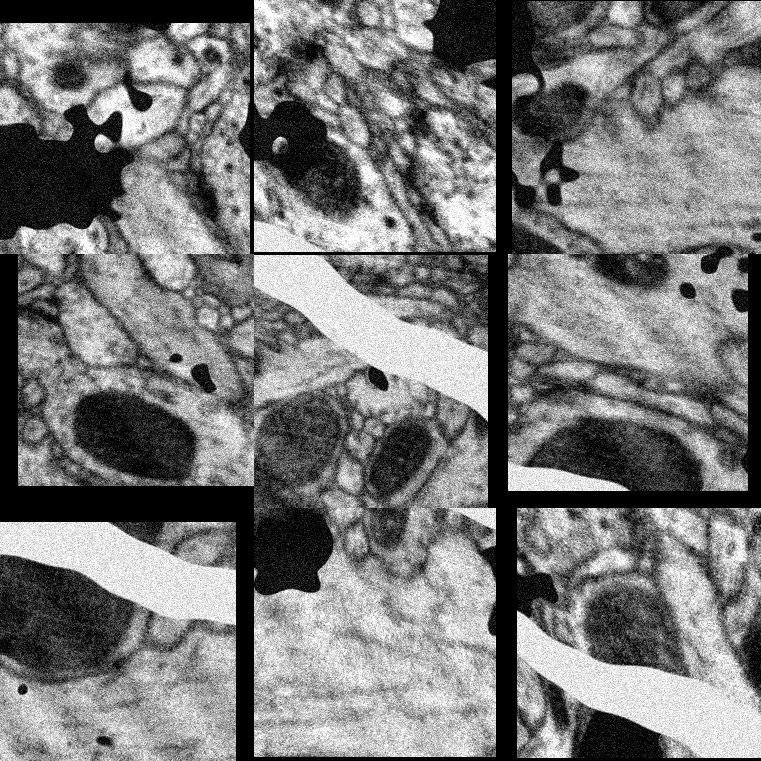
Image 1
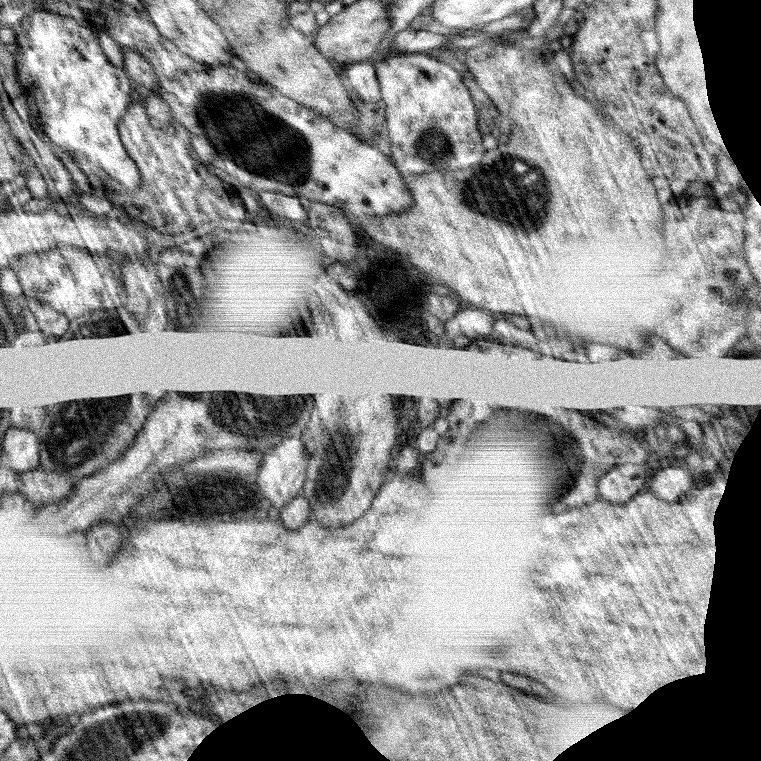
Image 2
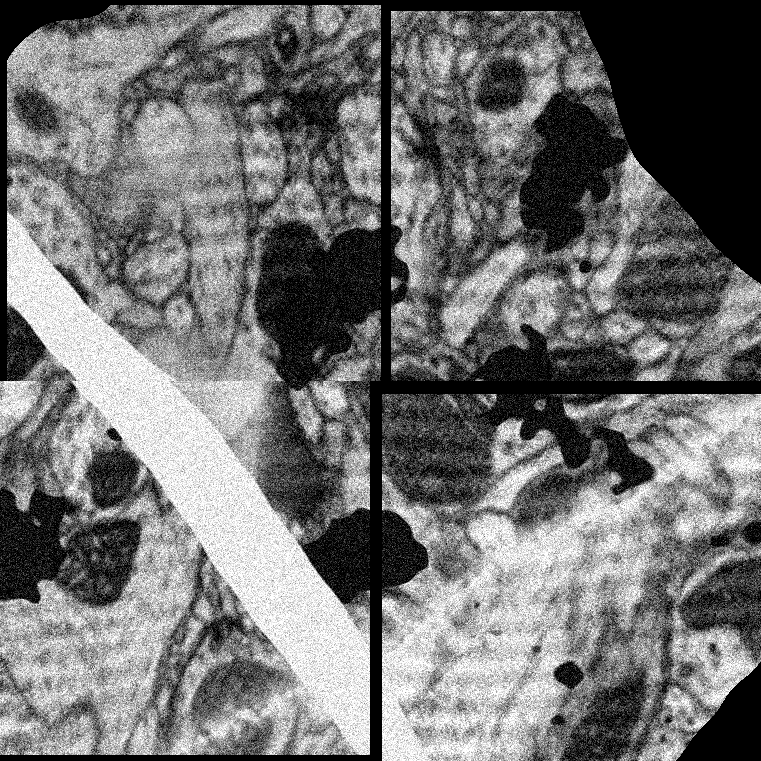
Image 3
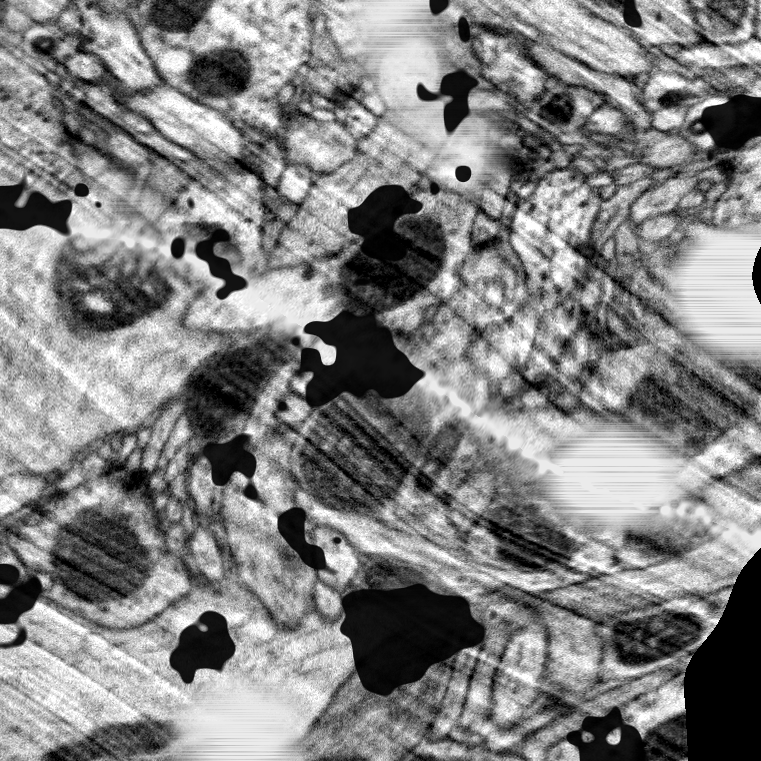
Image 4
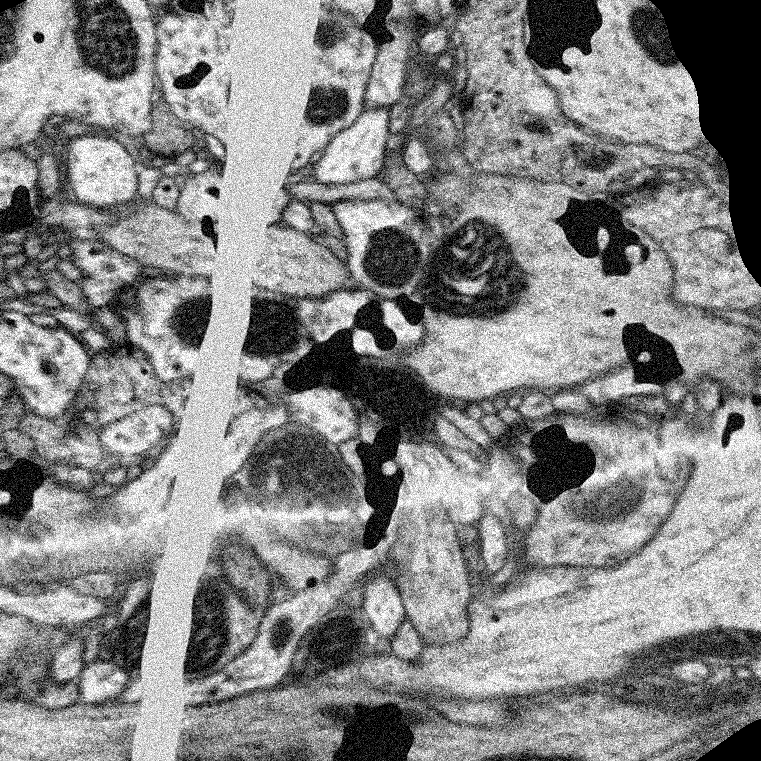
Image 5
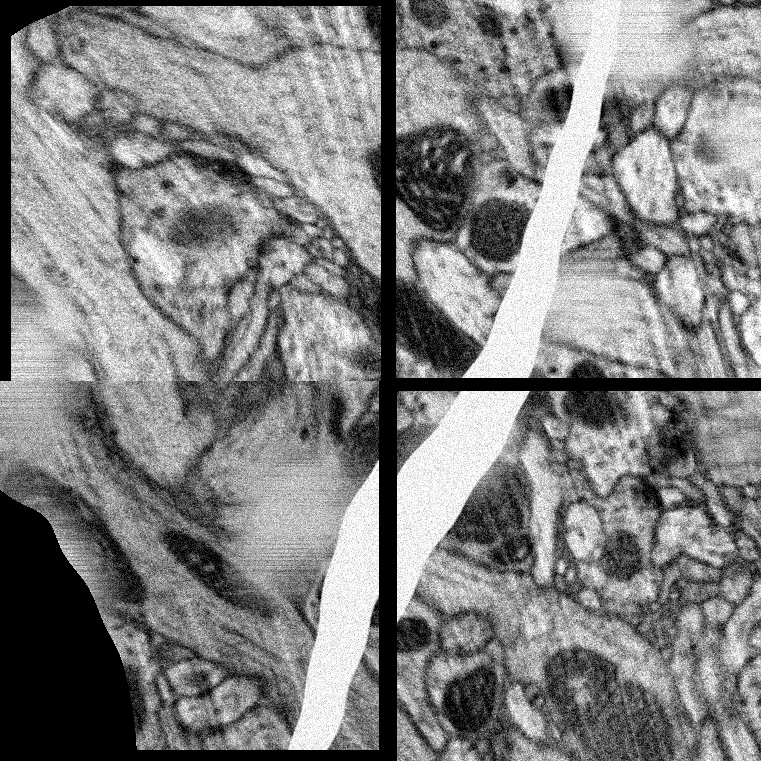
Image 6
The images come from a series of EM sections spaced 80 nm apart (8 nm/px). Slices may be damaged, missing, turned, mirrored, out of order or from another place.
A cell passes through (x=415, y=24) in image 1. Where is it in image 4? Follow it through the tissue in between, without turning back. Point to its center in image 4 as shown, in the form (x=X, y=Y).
(x=608, y=120)

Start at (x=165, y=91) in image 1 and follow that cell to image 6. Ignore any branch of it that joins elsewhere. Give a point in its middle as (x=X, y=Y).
(x=643, y=164)

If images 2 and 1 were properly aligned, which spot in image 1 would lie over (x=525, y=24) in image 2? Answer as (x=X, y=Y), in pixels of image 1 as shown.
(x=160, y=151)

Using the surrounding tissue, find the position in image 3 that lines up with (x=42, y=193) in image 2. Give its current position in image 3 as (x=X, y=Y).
(x=485, y=229)

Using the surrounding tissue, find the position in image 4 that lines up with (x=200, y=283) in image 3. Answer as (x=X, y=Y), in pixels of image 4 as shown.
(x=329, y=187)

